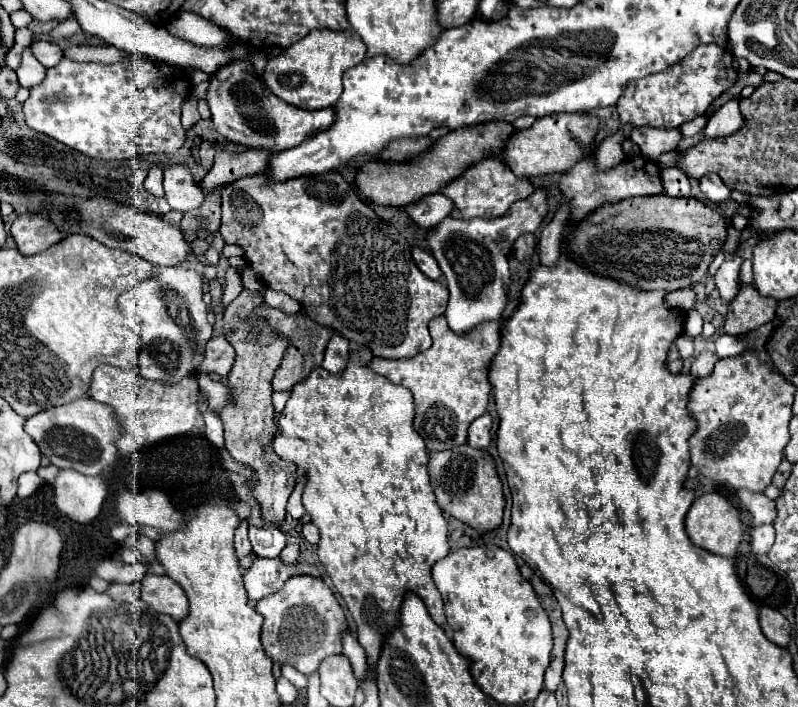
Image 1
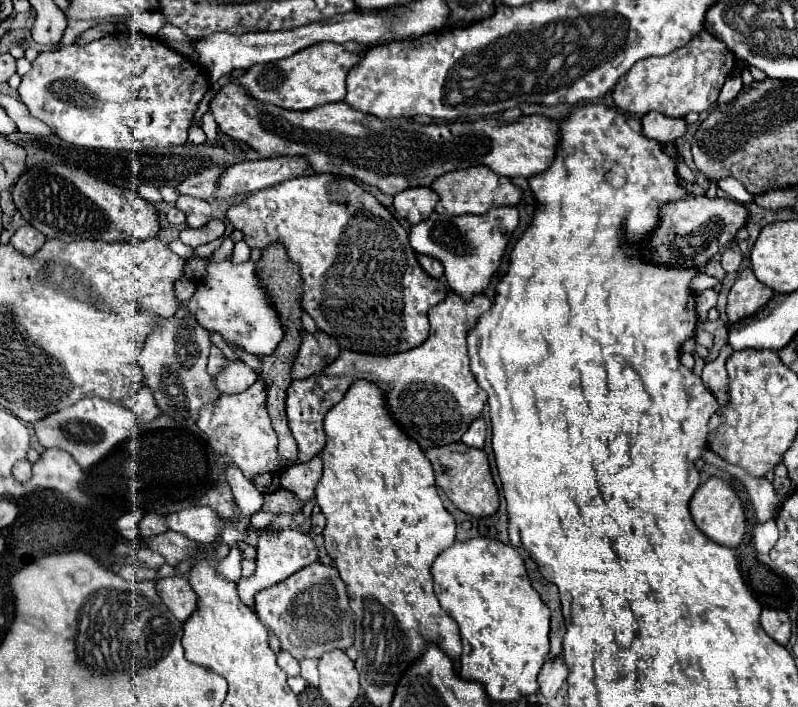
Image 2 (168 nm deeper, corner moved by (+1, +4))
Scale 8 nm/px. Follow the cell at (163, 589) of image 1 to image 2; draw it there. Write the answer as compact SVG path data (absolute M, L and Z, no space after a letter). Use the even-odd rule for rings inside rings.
M163 577L155 579L155 589L167 609L183 623L197 609L197 595L189 587L185 577Z

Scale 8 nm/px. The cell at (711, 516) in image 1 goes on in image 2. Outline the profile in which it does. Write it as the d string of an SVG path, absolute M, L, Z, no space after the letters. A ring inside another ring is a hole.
M711 477L707 483L703 483L695 491L695 495L689 503L689 509L691 509L695 527L699 527L705 533L705 537L709 537L711 541L725 545L725 547L737 547L737 543L741 541L741 537L745 533L745 515L743 515L739 497L735 495L735 491L731 489L731 485L727 481Z

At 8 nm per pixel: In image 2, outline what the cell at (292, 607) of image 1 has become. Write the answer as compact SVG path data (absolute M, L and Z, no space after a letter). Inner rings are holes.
M319 561L311 567L303 567L303 571L297 571L291 579L259 591L255 595L255 613L261 623L277 635L281 649L299 661L309 657L319 659L331 649L345 651L353 645L355 613L349 607L345 583L335 567L321 565Z

